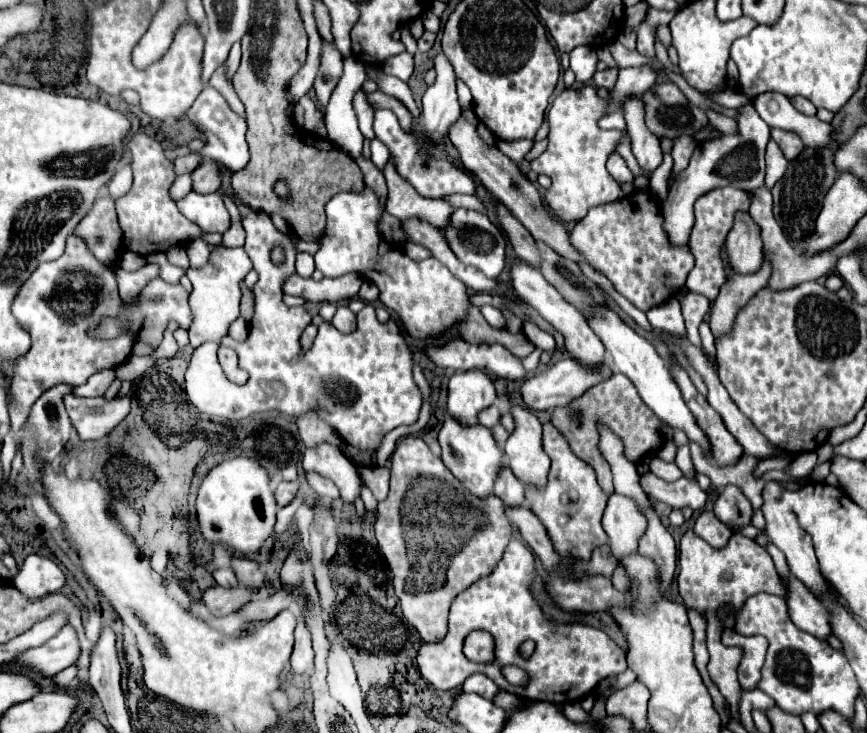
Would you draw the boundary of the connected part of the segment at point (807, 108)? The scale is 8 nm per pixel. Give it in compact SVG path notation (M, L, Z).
M794 96L794 98L792 98L792 104L796 104L796 110L798 110L798 112L804 112L806 116L814 116L814 114L816 114L816 106L814 106L808 98Z

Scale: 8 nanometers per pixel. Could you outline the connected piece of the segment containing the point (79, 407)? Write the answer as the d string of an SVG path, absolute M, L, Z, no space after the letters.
M131 394L126 396L116 396L112 400L106 398L76 398L76 396L66 396L66 408L68 416L72 420L72 426L78 430L82 440L100 440L106 434L110 434L130 412Z

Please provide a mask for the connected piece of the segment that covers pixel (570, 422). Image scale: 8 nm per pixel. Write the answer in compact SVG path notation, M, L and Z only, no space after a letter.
M614 374L612 378L592 386L584 396L580 396L580 400L574 400L572 404L568 404L568 408L554 410L554 426L564 434L572 452L576 452L576 456L580 460L584 460L586 464L590 464L594 468L600 488L604 488L604 492L608 492L608 494L612 494L612 472L610 472L608 462L602 460L602 454L598 450L596 420L602 420L604 424L608 424L622 438L624 450L632 462L638 460L642 454L648 454L662 446L660 428L664 426L664 422L656 420L656 414L648 408L636 410L634 406L638 402L638 398L634 400L634 396L638 396L634 390L634 384L624 374Z

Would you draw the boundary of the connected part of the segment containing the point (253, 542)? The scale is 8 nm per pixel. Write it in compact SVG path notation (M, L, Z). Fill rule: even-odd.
M246 456L224 460L214 466L198 490L196 512L204 540L224 542L240 554L260 550L274 534L276 524L276 500L266 468L258 460Z

